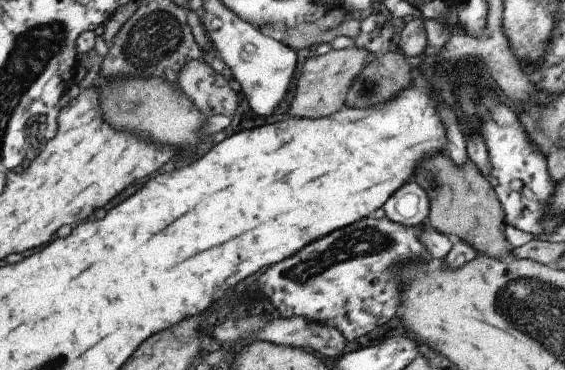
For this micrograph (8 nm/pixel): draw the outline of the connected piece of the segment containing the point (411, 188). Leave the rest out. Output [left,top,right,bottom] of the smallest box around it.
[384,179,432,227]

